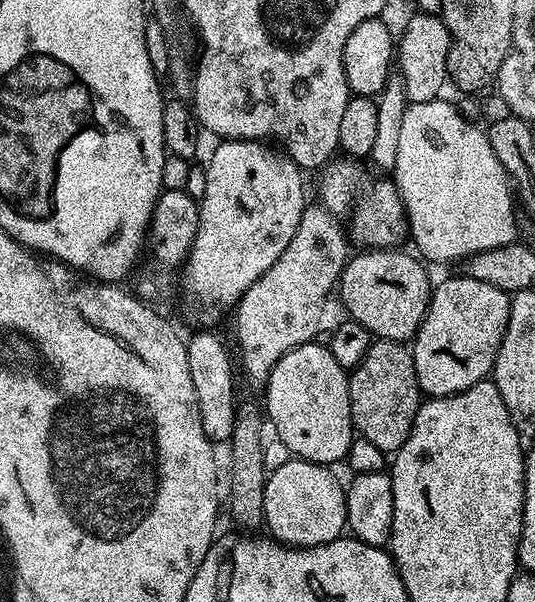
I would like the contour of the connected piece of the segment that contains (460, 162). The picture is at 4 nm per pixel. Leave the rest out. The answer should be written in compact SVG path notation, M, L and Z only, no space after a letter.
M444 99L426 101L425 103L410 103L405 111L405 119L401 119L401 136L397 146L397 163L393 170L393 180L396 189L399 190L399 198L403 201L403 212L407 215L408 226L423 225L423 253L422 256L428 262L431 261L459 261L470 259L475 253L489 251L490 249L501 249L504 245L510 245L516 240L515 237L515 207L517 201L513 196L513 185L509 175L504 171L502 163L497 159L493 147L489 143L486 132L475 126L474 120L468 119L459 112L458 104L451 105Z

